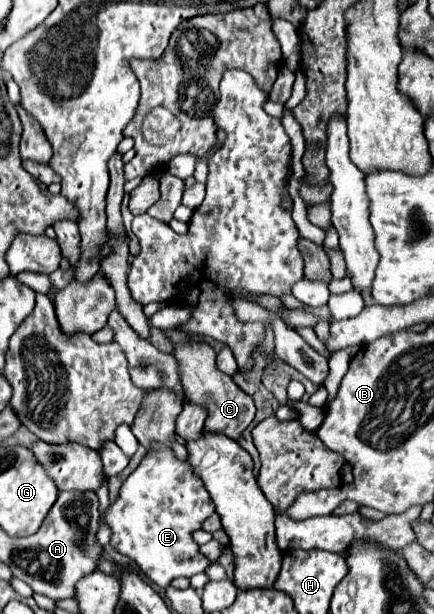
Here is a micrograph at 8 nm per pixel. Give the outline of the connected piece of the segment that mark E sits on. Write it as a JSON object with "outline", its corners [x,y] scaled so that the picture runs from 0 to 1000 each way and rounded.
{"outline":[[[348,718],[343,735],[334,738],[320,761],[283,783],[274,796],[274,809],[247,826],[237,839],[237,852],[256,862],[256,891],[293,907],[302,907],[320,927],[348,943],[348,950],[366,956],[385,956],[408,940],[445,940],[449,933],[468,933],[482,923],[482,910],[463,904],[459,888],[445,881],[445,865],[463,862],[463,852],[495,836],[495,822],[482,803],[468,796],[459,777],[440,770],[440,761],[408,748],[399,731],[376,721]]]}

